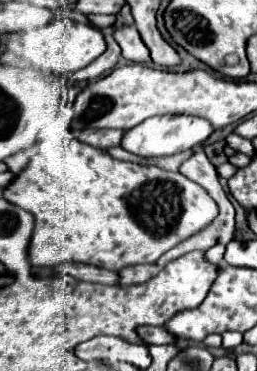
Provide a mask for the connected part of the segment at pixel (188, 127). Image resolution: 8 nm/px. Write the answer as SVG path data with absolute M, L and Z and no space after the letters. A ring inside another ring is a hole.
M162 115L162 117L150 117L146 121L142 121L138 127L132 127L130 131L126 131L126 135L122 137L120 147L124 147L126 151L130 151L138 157L144 157L144 159L168 157L168 155L186 151L186 149L202 143L210 133L212 133L212 125L202 117Z

